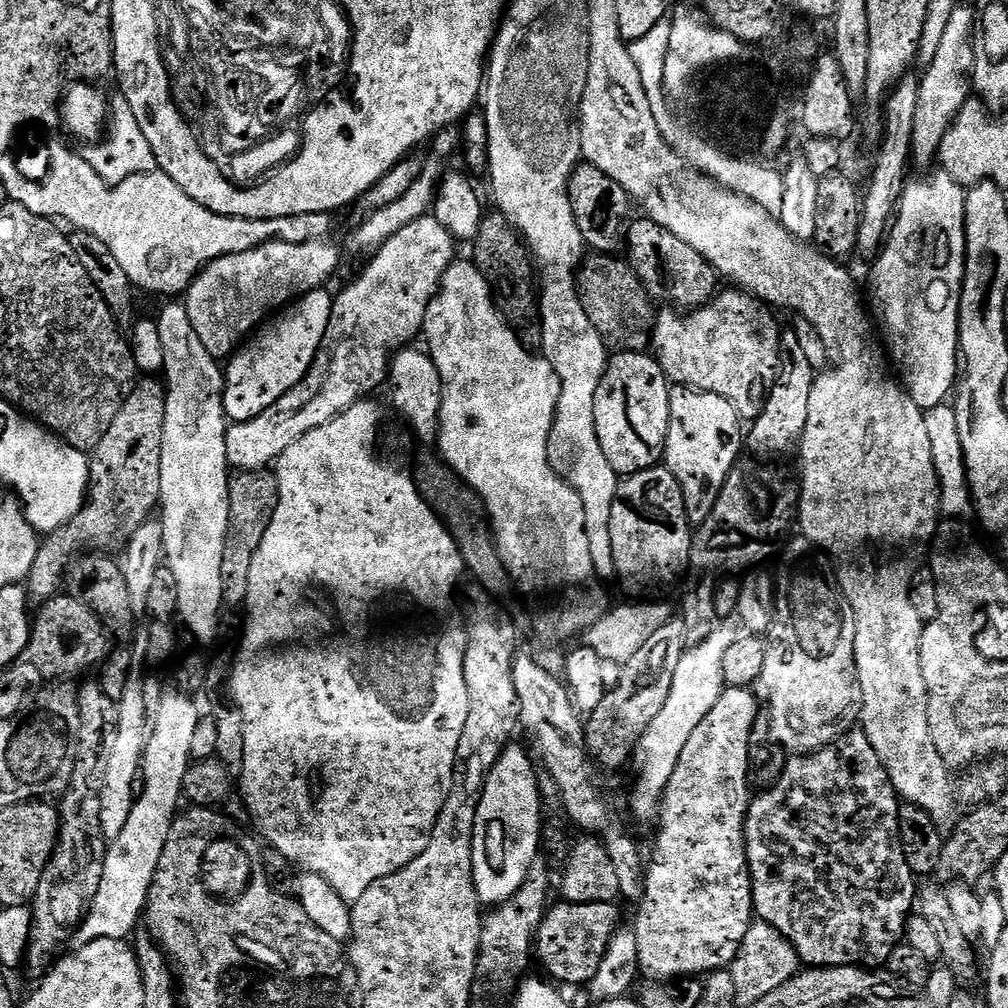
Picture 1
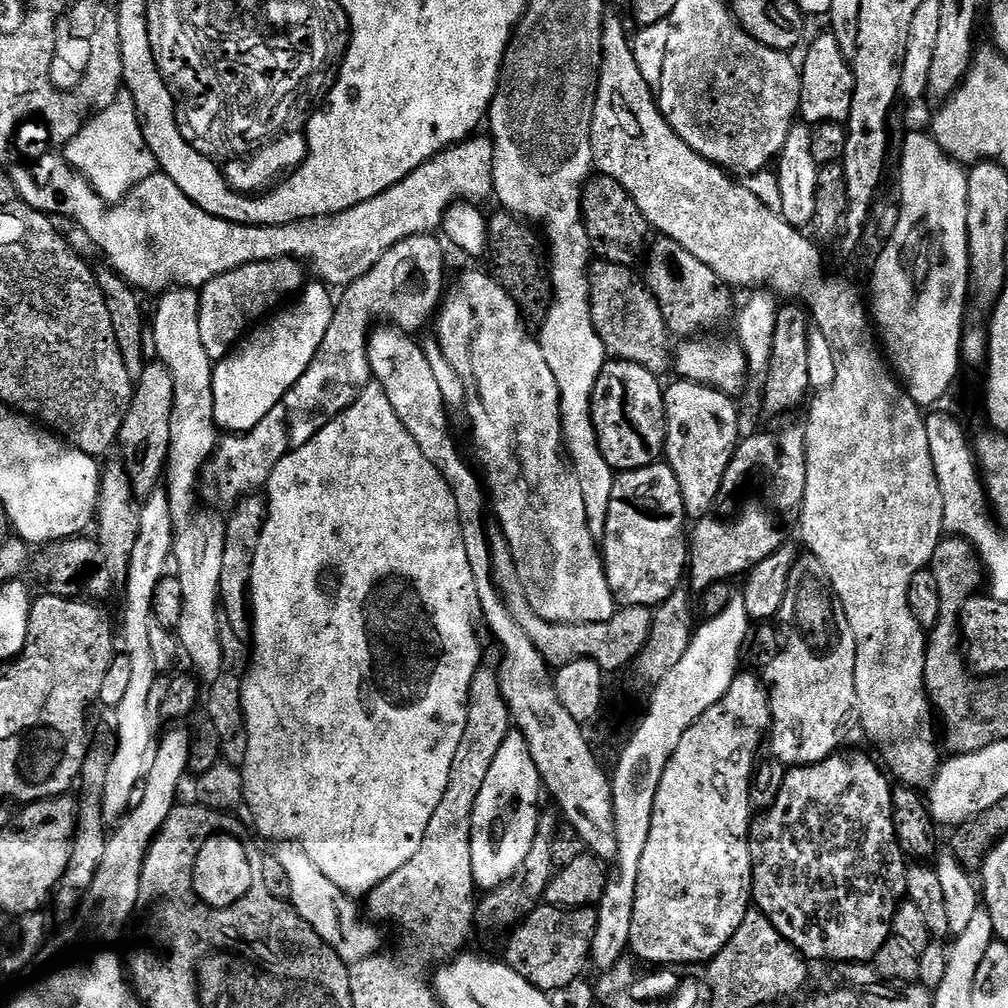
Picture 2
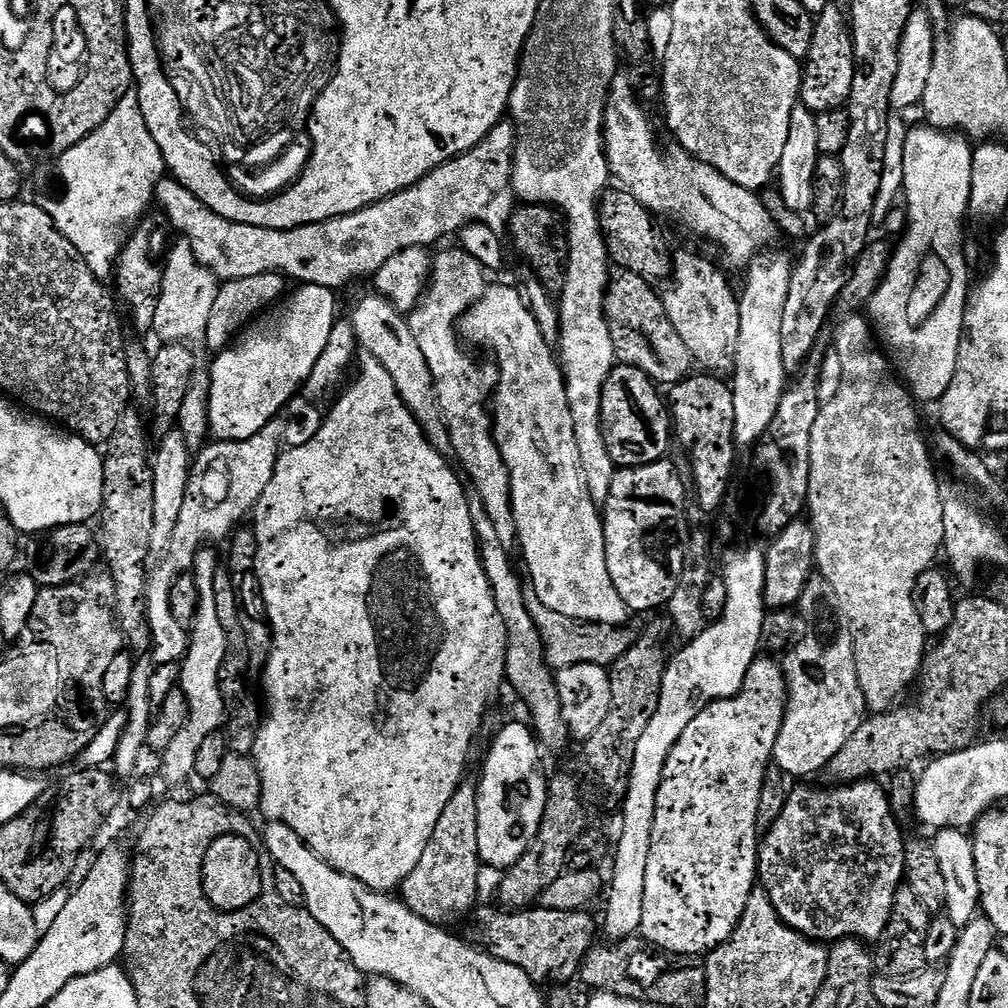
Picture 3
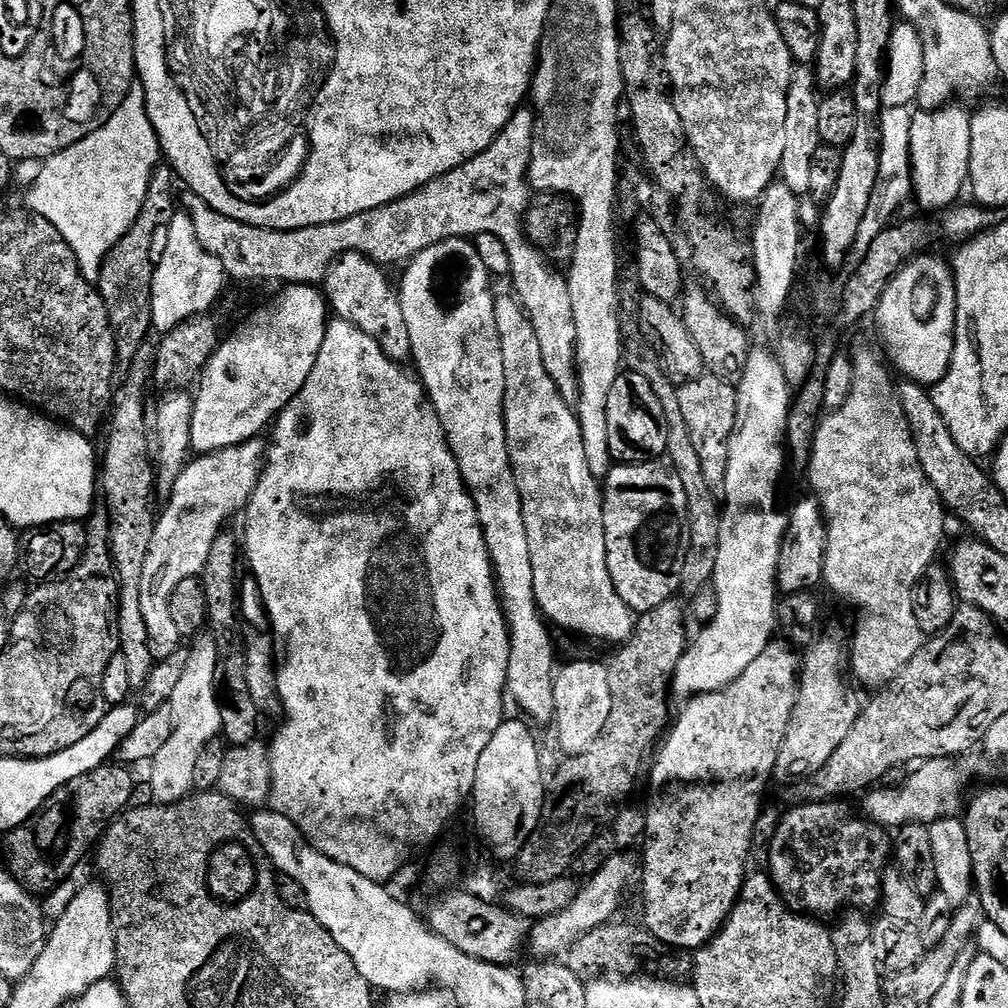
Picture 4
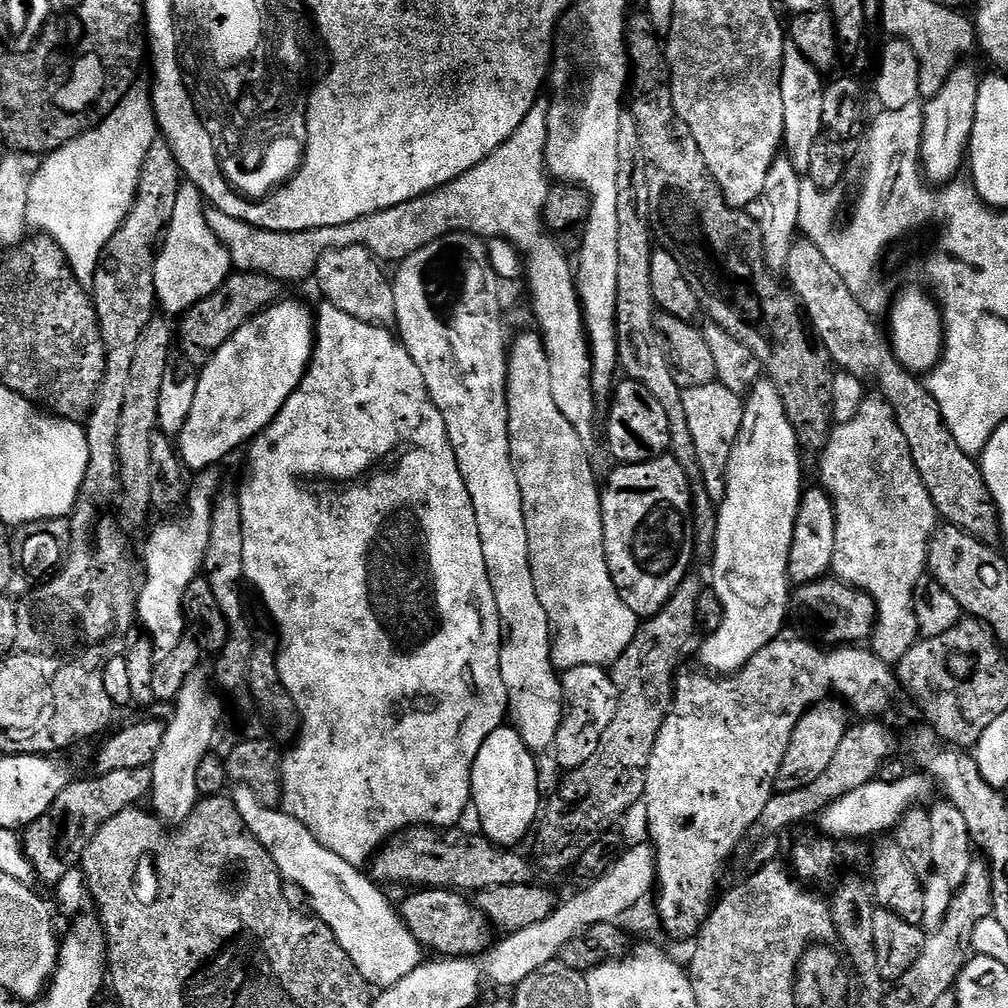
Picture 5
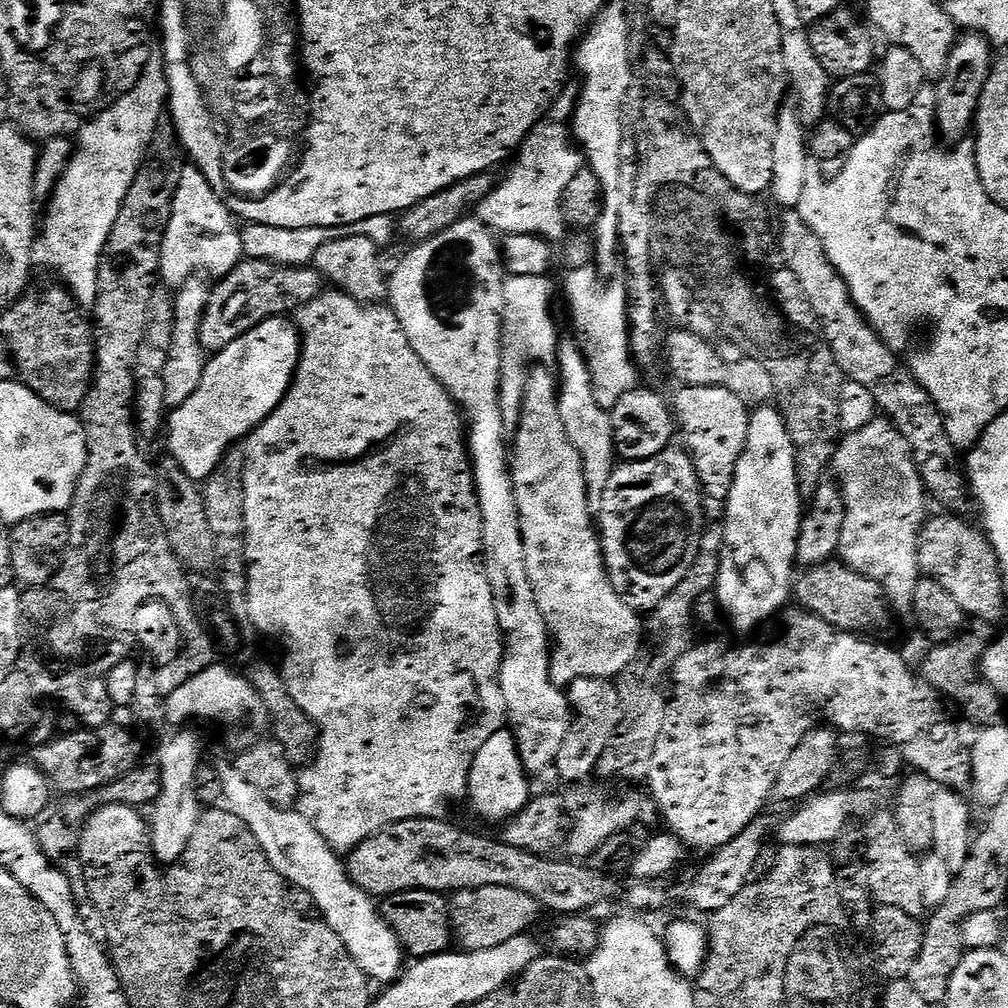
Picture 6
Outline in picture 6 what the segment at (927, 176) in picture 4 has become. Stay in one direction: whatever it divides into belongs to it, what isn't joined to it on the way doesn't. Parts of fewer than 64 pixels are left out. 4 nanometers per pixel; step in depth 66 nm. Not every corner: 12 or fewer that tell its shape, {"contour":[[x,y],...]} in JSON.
{"contour":[[979,34],[952,45],[934,89],[939,131],[971,129],[994,49]]}

